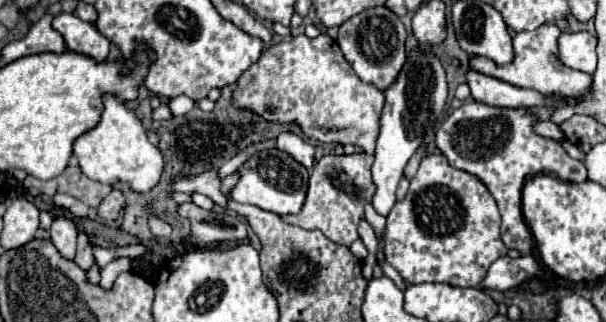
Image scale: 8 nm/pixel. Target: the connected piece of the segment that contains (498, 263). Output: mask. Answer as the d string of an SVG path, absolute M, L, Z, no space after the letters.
M529 254L529 256L515 258L515 260L509 256L501 256L489 266L485 278L481 280L481 288L505 292L505 290L517 288L521 282L537 274L541 274L541 268L535 256Z

